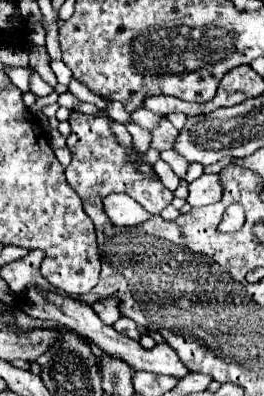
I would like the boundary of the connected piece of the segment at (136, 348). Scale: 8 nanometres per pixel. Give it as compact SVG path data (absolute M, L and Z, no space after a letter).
M28 288L28 294L22 300L20 308L32 318L54 320L54 322L60 322L60 324L72 328L74 332L78 332L80 336L84 336L92 344L96 344L104 354L124 360L134 370L146 370L146 372L154 372L154 374L168 374L168 376L174 376L174 378L184 378L190 372L186 368L186 364L180 364L180 358L176 356L176 350L172 350L166 342L164 344L156 344L154 348L146 350L146 348L140 346L138 340L132 340L132 338L116 332L112 326L104 324L98 318L98 314L92 310L92 306L88 306L88 304L84 304L80 300L74 300L70 296L60 296L60 294L54 294L54 292L36 292L34 288Z

